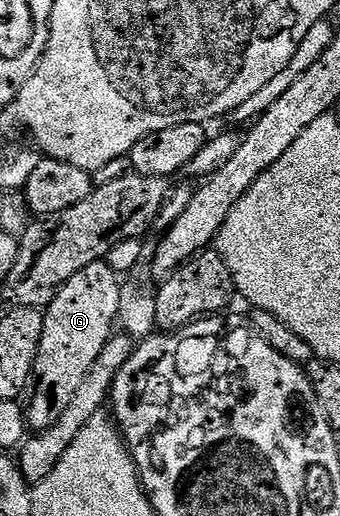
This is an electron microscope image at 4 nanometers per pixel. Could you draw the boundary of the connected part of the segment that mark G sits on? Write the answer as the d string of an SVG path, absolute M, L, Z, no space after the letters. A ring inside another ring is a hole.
M105 261L91 263L76 273L44 310L43 335L33 364L31 392L28 394L27 425L30 430L51 427L51 423L71 407L75 391L79 391L87 371L91 371L91 363L99 359L99 351L103 351L109 338L114 336L113 325L118 324L123 286L117 280L119 274Z

